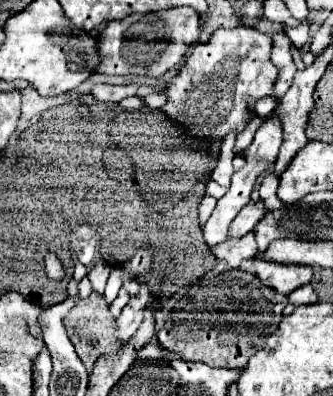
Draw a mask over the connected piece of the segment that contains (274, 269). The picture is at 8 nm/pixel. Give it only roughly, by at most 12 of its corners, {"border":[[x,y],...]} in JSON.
{"border":[[254,260],[252,270],[284,296],[310,284],[312,266]]}

